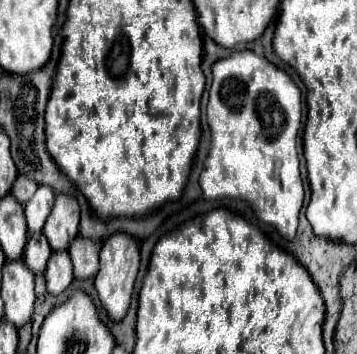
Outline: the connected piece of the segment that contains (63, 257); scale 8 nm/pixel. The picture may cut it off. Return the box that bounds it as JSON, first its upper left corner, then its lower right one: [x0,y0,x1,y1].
[44,252,74,296]

